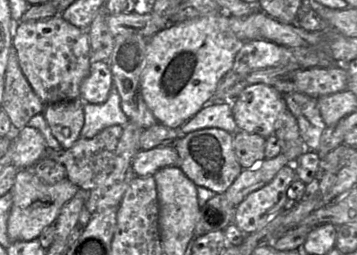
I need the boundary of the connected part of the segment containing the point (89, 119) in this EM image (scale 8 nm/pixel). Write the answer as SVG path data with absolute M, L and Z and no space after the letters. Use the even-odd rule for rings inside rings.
M113 83L108 99L103 104L84 102L84 125L80 137L93 138L103 129L120 125L125 127L129 119L121 108L121 98Z

